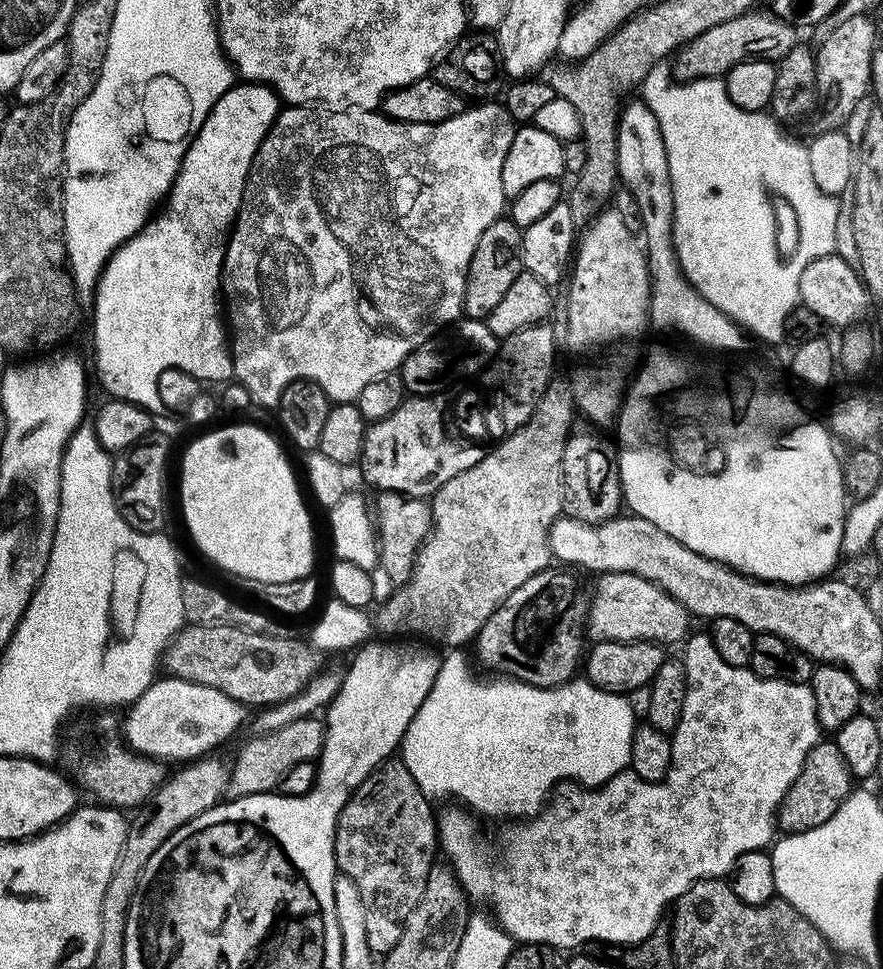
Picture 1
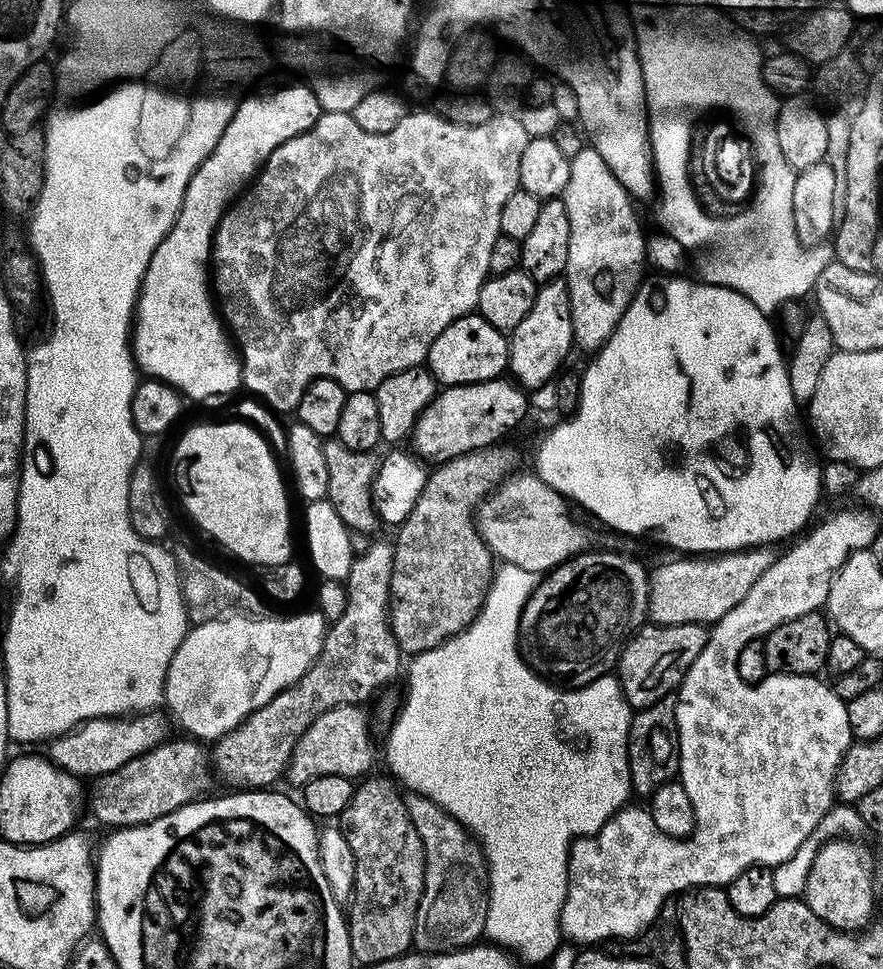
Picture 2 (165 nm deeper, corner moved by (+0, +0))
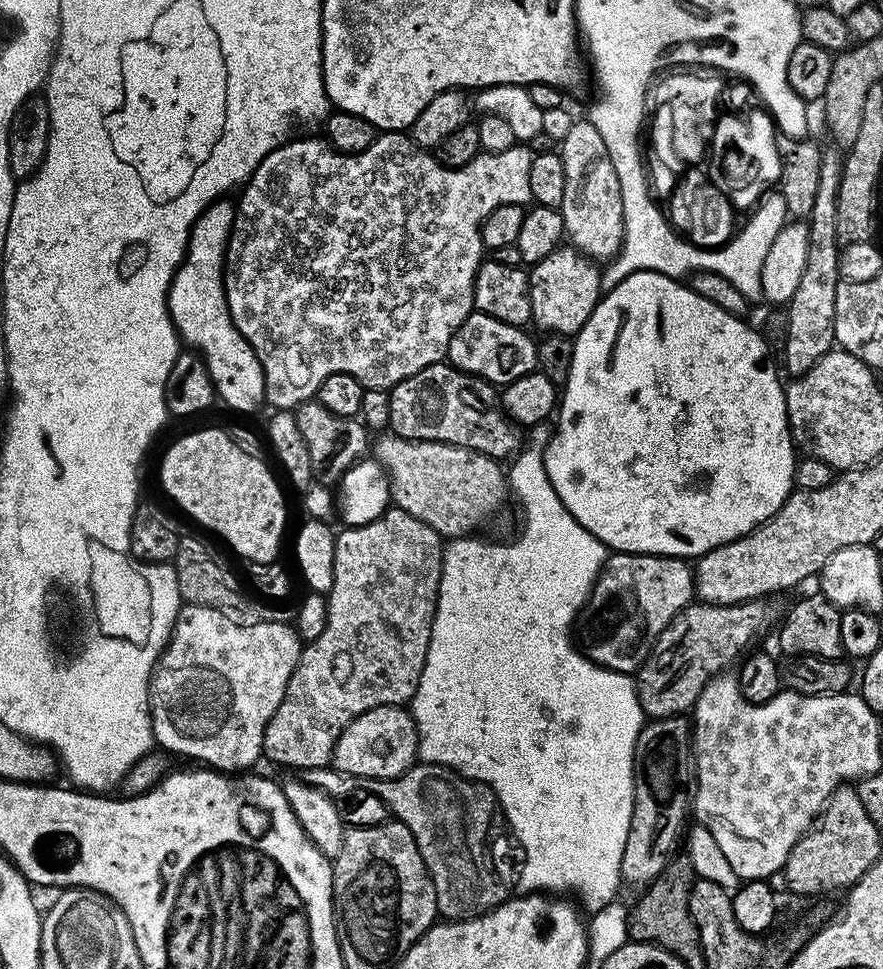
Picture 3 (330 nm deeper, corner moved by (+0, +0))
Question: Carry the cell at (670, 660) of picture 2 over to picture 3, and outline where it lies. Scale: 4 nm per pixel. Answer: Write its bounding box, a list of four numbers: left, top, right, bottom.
[634,599,768,720]

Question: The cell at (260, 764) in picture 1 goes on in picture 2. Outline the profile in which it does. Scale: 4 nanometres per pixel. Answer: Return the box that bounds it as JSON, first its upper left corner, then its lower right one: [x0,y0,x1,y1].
[286,704,378,786]

